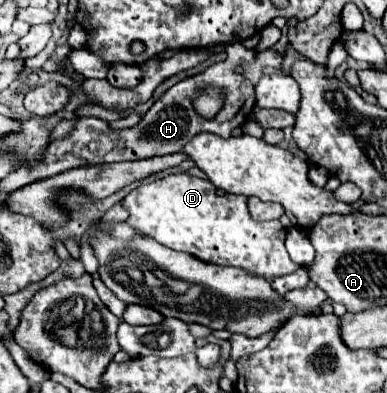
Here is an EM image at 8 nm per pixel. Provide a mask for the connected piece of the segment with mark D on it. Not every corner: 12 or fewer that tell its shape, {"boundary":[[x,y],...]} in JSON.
{"boundary":[[168,174],[122,198],[128,226],[268,282],[300,268],[280,220]]}

